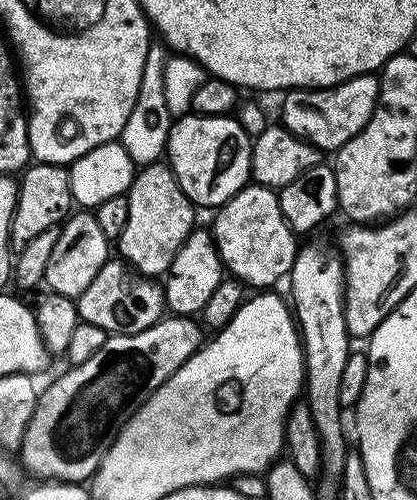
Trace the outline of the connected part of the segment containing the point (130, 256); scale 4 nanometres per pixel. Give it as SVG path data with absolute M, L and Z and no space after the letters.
M168 163L144 165L134 175L128 190L127 230L123 230L119 247L120 259L146 278L161 278L168 272L179 246L191 235L195 227L195 205L179 186Z

